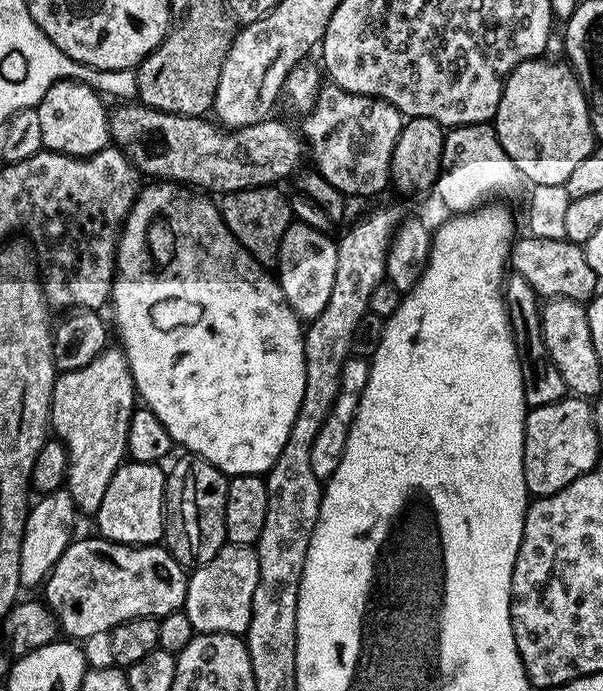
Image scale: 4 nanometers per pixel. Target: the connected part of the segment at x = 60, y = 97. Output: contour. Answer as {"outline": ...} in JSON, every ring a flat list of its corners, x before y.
{"outline":[[59,80,35,107,38,123,42,126,42,142,49,152,63,156,93,156,109,147,109,109,104,109,101,93,85,84,83,80]]}

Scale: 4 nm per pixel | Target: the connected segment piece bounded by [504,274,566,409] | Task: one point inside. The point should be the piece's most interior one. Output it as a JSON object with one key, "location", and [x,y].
{"location":[542,384]}

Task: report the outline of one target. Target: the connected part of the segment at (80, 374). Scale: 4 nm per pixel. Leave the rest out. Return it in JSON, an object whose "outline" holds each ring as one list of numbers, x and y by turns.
{"outline":[[105,346,92,362,78,370,60,372,54,382,52,395,51,431,55,439,61,440,66,446,68,455,68,479,66,489,76,504,77,513,94,514,98,506,102,506,102,498,106,495,106,486,110,486,110,478,125,463,128,451,128,423,133,408,137,407,138,397,136,384,130,374,128,360,124,349,119,346]]}

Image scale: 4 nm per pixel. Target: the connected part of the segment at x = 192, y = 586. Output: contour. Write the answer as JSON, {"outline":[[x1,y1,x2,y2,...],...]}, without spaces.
{"outline":[[225,544,210,562,189,575,183,609,193,631,239,636,247,633,257,584,258,558,255,549,247,545]]}

